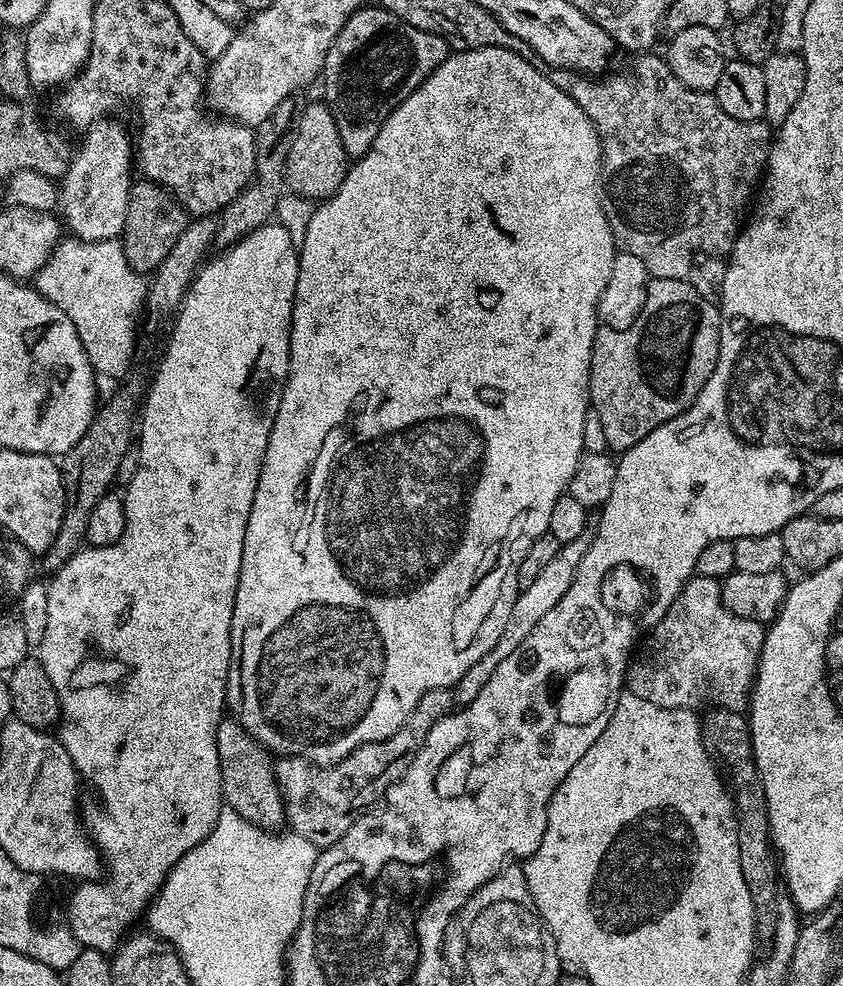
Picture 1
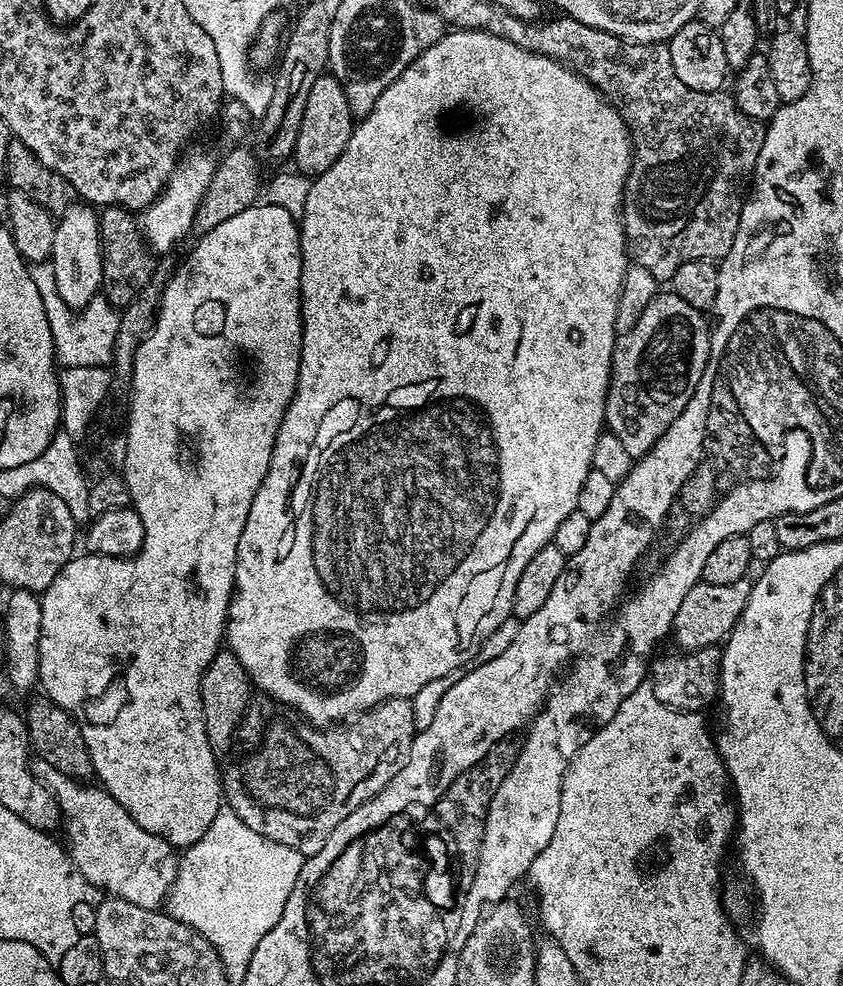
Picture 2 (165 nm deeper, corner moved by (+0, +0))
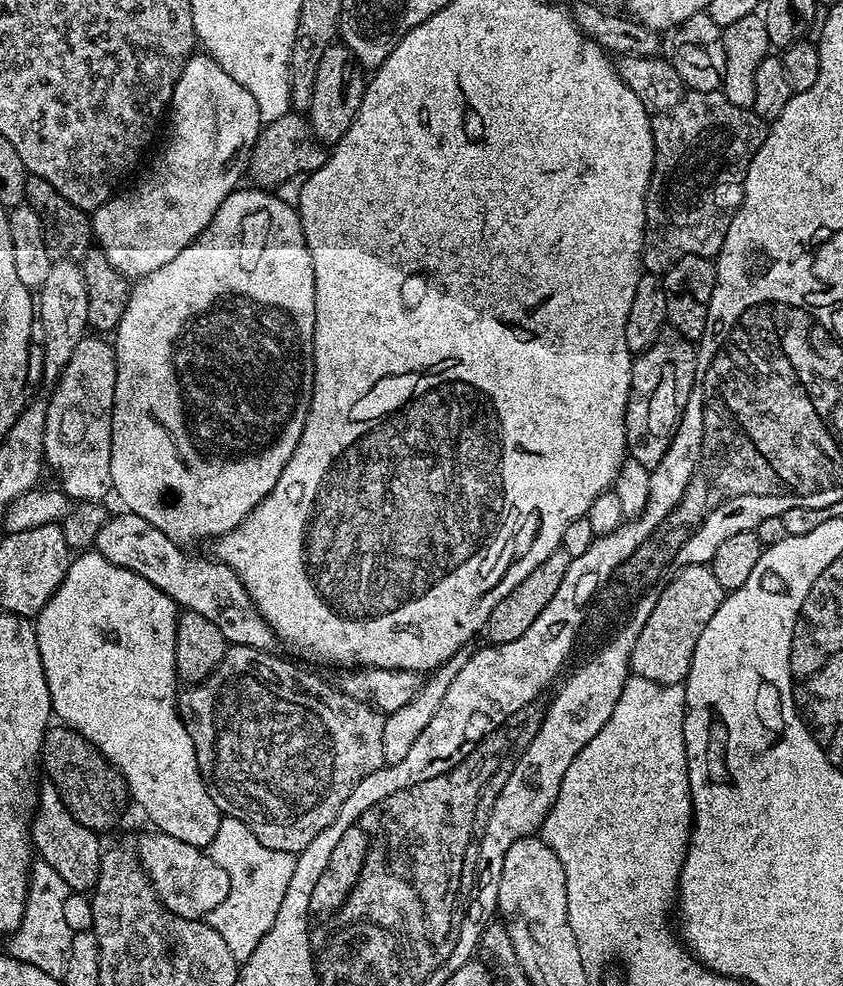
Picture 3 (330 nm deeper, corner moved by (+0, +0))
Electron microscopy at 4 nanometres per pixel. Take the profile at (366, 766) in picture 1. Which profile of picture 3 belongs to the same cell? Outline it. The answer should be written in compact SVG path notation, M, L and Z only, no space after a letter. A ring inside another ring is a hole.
M234 644L224 655L224 660L216 668L215 672L209 674L205 680L199 681L188 693L182 696L182 716L188 725L188 731L192 734L194 750L198 758L198 766L201 772L210 774L207 781L208 793L214 798L218 810L224 816L233 816L245 824L251 832L262 842L262 846L270 846L270 850L282 850L299 854L304 851L326 826L330 826L338 818L346 798L370 774L374 774L378 769L385 767L384 755L382 754L382 734L384 730L384 716L377 712L368 704L363 704L361 700L356 700L348 696L343 690L336 692L332 688L327 688L324 684L319 684L312 676L307 676L304 672L299 672L296 668L291 668L288 664L283 664L276 656L271 656L271 651L262 648L251 648L245 644Z

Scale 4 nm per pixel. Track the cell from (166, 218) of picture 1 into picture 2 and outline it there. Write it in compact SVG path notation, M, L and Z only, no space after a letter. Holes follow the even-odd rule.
M108 206L99 213L100 218L100 241L104 251L104 265L102 274L104 282L102 285L102 295L114 306L126 306L138 298L138 294L146 285L152 281L152 274L158 267L157 257L151 248L148 247L148 241L144 239L137 217L129 209L119 206Z

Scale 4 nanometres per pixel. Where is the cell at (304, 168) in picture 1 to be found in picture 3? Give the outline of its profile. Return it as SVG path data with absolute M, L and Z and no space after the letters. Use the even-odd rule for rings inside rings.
M342 42L332 43L326 54L322 54L322 62L318 62L318 74L314 78L314 98L306 113L308 126L321 144L335 146L346 134L346 130L350 130L358 114L358 106L362 106L365 83L365 73L352 51Z

